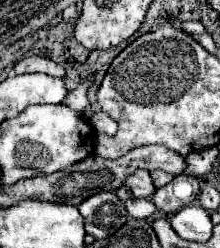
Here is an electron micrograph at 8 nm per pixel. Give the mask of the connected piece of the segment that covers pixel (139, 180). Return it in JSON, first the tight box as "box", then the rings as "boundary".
{"box":[123,170,155,198],"boundary":[[[135,170],[131,176],[127,176],[123,184],[131,190],[133,198],[149,198],[155,192],[155,186],[147,170]]]}

